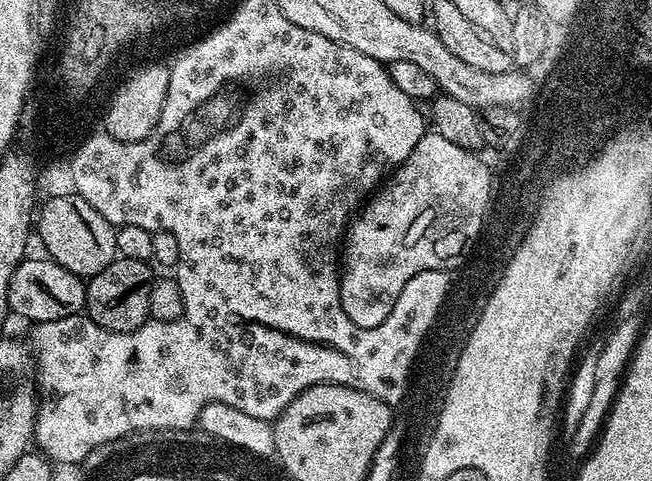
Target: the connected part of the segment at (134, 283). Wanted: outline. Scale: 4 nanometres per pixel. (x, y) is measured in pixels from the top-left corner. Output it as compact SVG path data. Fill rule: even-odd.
M117 258L111 260L98 274L91 276L84 289L84 307L88 319L111 332L137 332L143 324L148 323L150 319L148 307L150 306L154 280L151 267L153 268L153 265L146 260Z

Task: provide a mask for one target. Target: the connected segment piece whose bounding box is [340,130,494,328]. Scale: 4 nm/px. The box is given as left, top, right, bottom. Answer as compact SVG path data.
M434 130L425 131L418 146L410 152L410 158L406 158L359 209L344 233L340 274L342 310L346 310L354 326L376 328L386 322L390 310L394 310L394 302L400 300L406 282L410 282L414 274L453 270L477 243L474 234L482 234L478 226L486 226L490 216L490 209L480 204L484 202L486 182L494 182L494 174L486 174L489 165L476 156L479 155L473 149L456 146Z

